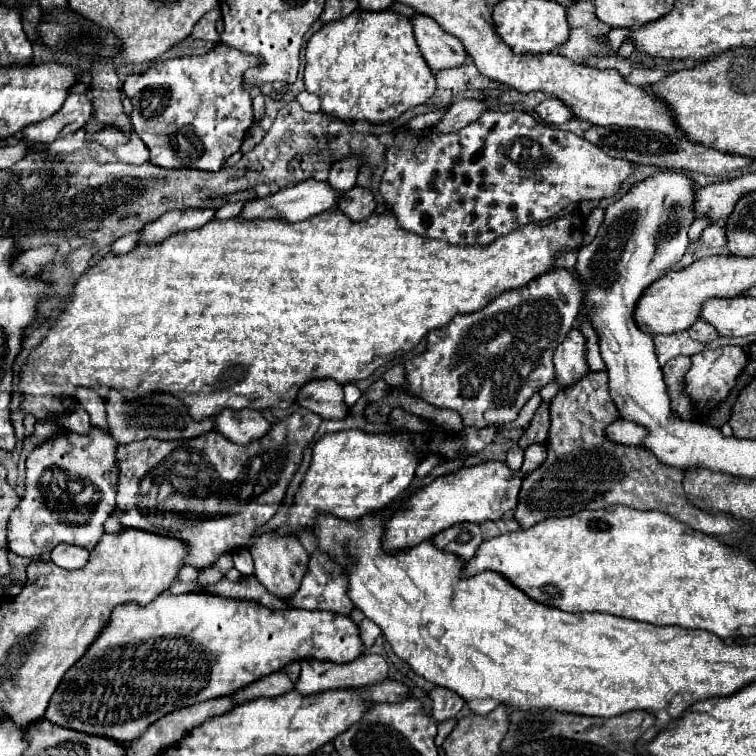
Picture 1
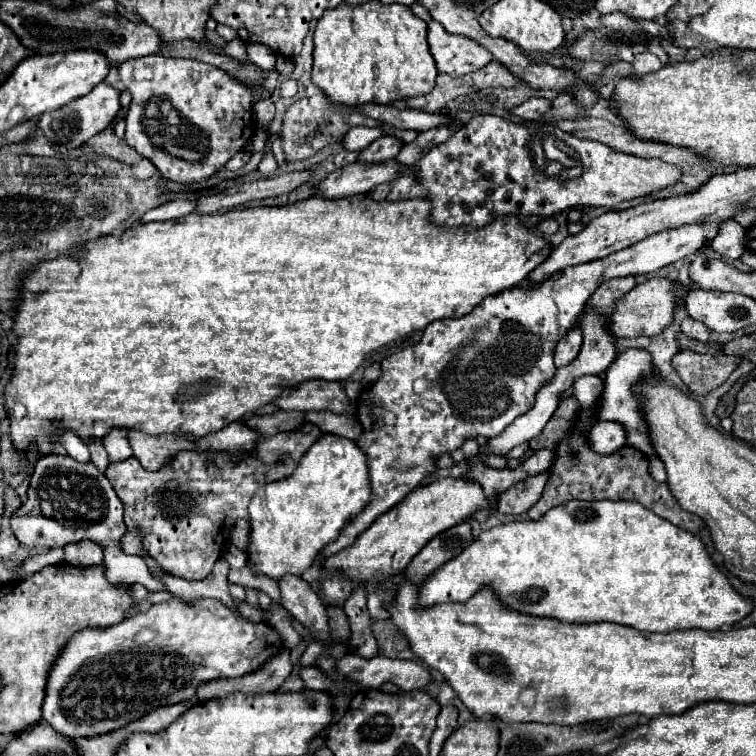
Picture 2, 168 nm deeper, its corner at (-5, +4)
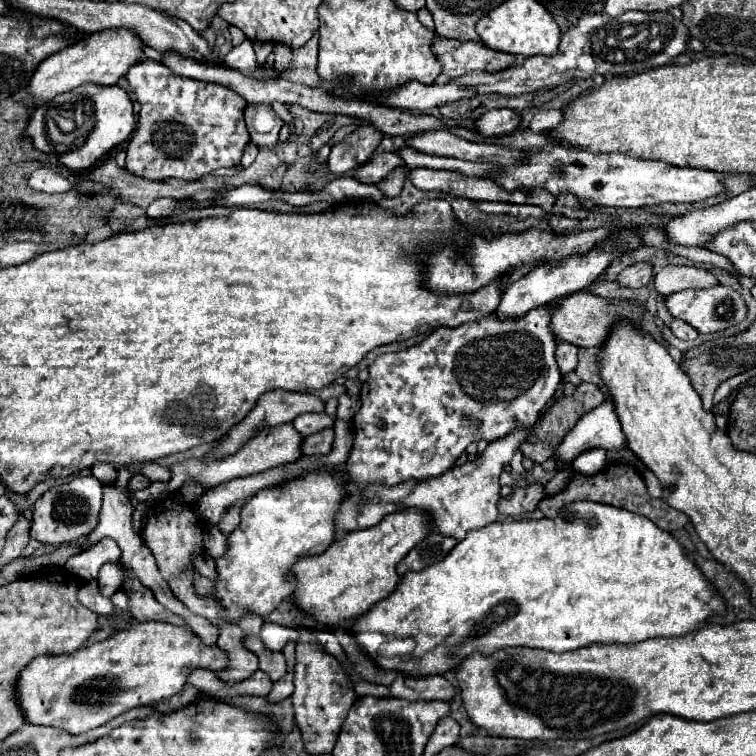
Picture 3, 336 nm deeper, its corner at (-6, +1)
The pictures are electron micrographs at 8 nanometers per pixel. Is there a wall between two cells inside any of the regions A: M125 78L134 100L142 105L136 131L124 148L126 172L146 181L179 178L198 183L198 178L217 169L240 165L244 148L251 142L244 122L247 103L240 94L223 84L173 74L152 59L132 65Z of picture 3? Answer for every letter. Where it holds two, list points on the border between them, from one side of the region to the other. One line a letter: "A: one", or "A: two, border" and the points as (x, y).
A: one

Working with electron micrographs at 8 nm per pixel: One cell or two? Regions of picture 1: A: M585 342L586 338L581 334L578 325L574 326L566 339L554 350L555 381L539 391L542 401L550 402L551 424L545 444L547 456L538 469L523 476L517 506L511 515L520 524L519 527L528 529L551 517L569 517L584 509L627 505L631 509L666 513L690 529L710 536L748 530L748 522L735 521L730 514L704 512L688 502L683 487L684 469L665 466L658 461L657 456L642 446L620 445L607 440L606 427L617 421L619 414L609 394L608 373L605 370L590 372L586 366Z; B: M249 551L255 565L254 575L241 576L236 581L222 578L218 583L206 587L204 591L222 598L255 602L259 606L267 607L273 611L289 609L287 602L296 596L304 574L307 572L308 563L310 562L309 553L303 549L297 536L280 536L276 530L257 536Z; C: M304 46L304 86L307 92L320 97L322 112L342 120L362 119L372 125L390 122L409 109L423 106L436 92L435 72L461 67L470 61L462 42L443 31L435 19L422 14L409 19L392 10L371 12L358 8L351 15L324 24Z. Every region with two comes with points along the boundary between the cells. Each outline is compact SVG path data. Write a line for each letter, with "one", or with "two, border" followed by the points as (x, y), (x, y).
A: two, border (590, 372), (586, 372), (574, 384), (561, 389), (551, 399), (551, 402)
B: two, border (254, 574), (254, 577), (271, 594), (286, 602)
C: two, border (411, 18), (412, 31), (419, 52), (433, 73)

